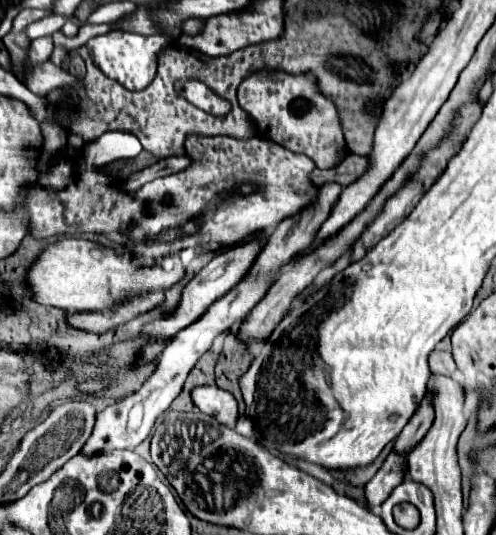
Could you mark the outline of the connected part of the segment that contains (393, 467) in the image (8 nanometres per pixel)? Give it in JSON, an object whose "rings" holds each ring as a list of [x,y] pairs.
{"rings":[[[392,451],[388,455],[388,459],[384,461],[382,469],[372,477],[372,481],[366,483],[364,497],[366,497],[366,507],[370,511],[374,507],[380,507],[390,497],[390,493],[394,491],[394,487],[402,481],[402,467],[404,467],[404,459],[398,457]]]}

